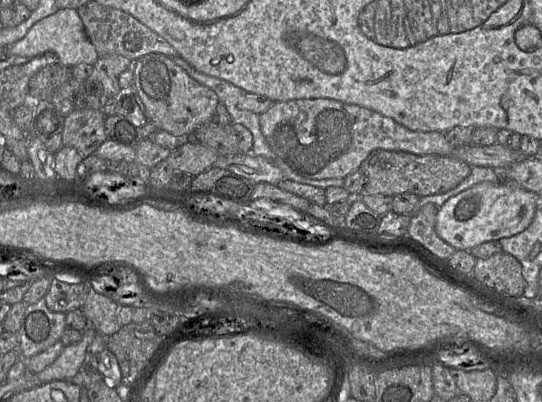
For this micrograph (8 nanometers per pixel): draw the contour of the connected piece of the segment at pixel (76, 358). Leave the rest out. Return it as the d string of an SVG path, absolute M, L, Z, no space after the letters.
M90 325L83 331L82 339L75 344L64 346L58 358L45 369L37 373L38 384L55 380L78 381L84 371L86 350L96 336L96 330Z

